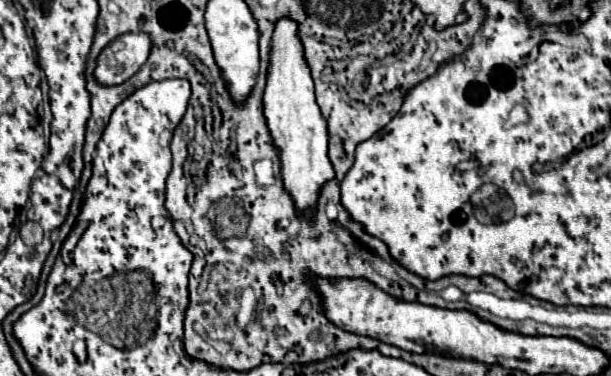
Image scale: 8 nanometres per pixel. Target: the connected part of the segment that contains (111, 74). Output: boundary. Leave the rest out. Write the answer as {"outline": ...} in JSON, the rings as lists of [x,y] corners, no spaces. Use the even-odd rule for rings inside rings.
{"outline":[[[145,32],[121,34],[109,46],[105,46],[97,58],[97,68],[93,72],[101,86],[115,86],[129,80],[147,60],[151,52],[151,38]],[[115,56],[115,68],[105,66],[105,58]]]}

